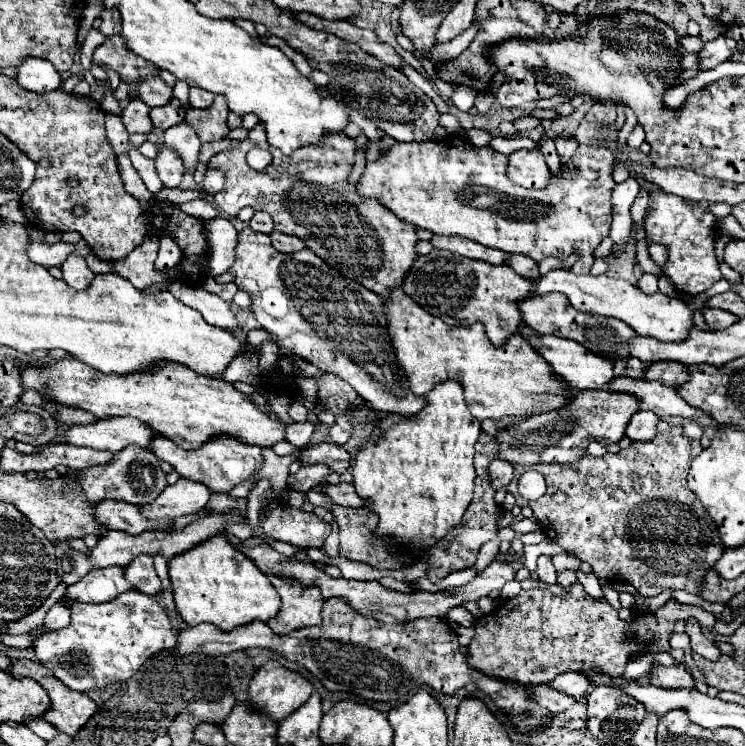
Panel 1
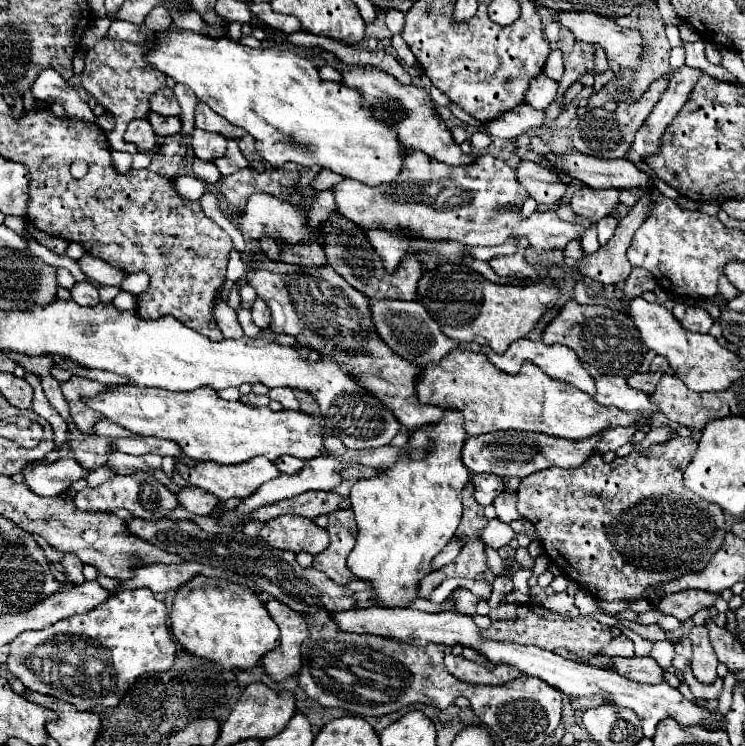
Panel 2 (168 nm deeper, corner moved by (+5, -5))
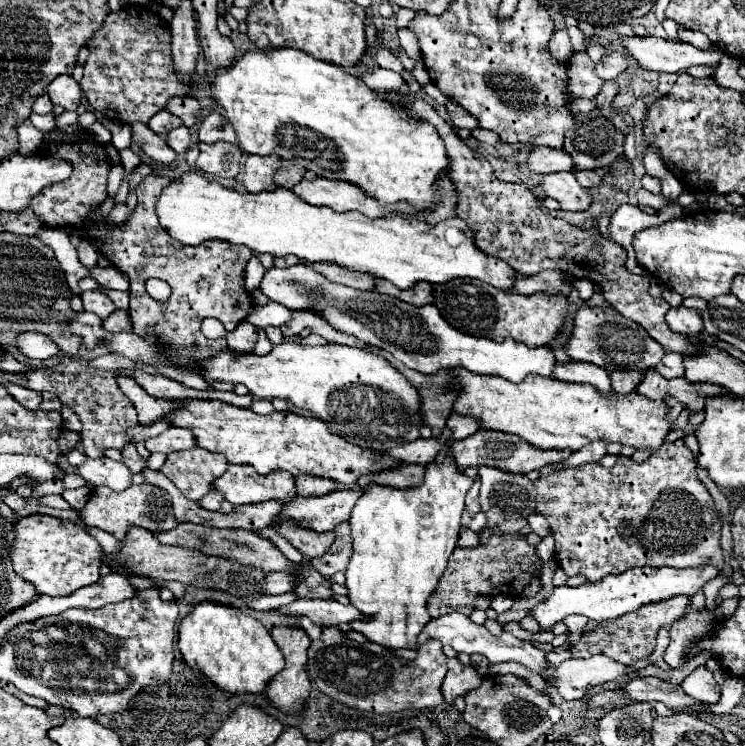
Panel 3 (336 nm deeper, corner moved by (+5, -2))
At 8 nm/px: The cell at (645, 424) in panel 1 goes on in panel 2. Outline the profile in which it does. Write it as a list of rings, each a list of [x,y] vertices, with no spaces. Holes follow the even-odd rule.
[[[637,423],[627,425],[627,427],[609,427],[607,431],[603,431],[605,435],[601,437],[601,441],[595,447],[595,453],[607,453],[607,451],[617,451],[619,447],[623,447],[625,443],[631,441],[631,437],[637,431]]]

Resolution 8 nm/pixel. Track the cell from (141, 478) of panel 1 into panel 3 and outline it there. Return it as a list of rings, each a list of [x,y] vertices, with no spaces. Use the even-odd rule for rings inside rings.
[[[133,484],[125,492],[113,492],[105,486],[99,486],[93,490],[89,502],[79,512],[79,516],[87,526],[101,528],[101,530],[113,534],[117,540],[123,540],[127,536],[129,528],[133,528],[133,526],[145,528],[149,532],[165,532],[165,530],[173,530],[179,524],[173,516],[169,494],[165,494],[165,490],[161,490],[153,484],[141,484],[141,486]]]

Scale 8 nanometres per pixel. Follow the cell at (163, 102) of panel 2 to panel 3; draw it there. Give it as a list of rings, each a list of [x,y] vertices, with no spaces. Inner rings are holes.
[[[171,98],[167,104],[167,110],[183,120],[187,128],[195,126],[201,118],[201,104],[197,98]]]

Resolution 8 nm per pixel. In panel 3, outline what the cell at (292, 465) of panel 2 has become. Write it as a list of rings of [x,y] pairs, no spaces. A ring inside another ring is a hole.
[[[297,476],[295,484],[297,484],[299,496],[321,496],[321,494],[331,494],[341,488],[337,482],[331,482],[325,478],[323,480],[321,478],[307,478],[307,476]]]

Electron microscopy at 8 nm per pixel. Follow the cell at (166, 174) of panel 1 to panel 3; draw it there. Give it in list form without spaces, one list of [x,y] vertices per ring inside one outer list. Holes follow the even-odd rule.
[[[179,126],[175,130],[171,130],[167,134],[167,144],[177,152],[183,154],[189,148],[189,128],[187,126]]]

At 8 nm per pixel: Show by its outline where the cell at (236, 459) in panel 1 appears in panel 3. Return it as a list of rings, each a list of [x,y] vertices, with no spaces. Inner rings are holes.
[[[229,464],[227,472],[213,482],[213,488],[219,490],[233,506],[257,504],[267,500],[289,502],[297,496],[295,478],[281,470],[261,476],[253,466],[235,466]]]

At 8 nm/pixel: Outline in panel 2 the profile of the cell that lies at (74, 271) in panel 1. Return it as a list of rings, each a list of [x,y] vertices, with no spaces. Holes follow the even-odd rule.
[[[77,281],[71,289],[71,299],[79,305],[97,305],[99,303],[99,293],[93,283],[87,281]]]

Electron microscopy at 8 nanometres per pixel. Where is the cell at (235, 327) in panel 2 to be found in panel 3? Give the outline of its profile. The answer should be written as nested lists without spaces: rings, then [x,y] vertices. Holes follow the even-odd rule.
[[[241,322],[233,332],[227,334],[227,350],[237,350],[237,354],[251,354],[257,342],[257,328],[249,322]]]

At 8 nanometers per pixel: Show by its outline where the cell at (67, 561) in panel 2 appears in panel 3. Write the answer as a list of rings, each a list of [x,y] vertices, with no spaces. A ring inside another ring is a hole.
[[[31,514],[27,518],[21,518],[15,524],[15,542],[11,546],[9,558],[13,562],[13,570],[17,576],[21,576],[25,582],[31,582],[37,590],[37,594],[47,596],[69,596],[73,590],[79,590],[83,586],[89,586],[99,580],[99,568],[103,564],[103,550],[99,542],[85,530],[83,522],[71,522],[71,520],[59,520],[47,514]]]

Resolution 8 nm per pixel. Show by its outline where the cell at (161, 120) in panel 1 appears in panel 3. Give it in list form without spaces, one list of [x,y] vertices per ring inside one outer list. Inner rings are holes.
[[[161,110],[161,112],[157,112],[151,120],[149,120],[149,128],[155,132],[155,134],[167,134],[169,130],[173,130],[173,128],[177,128],[177,126],[181,126],[183,122],[177,118],[177,116],[173,116],[171,112],[167,112],[167,110]]]

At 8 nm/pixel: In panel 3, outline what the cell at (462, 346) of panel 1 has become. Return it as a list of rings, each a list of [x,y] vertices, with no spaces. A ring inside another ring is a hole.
[[[453,370],[457,376],[459,398],[455,412],[477,416],[481,428],[517,434],[539,450],[579,450],[593,440],[619,442],[637,450],[657,450],[665,436],[673,430],[669,422],[669,406],[663,400],[641,398],[639,394],[605,396],[589,384],[571,384],[553,378],[529,374],[523,382],[513,384],[501,376],[479,376],[469,370]]]

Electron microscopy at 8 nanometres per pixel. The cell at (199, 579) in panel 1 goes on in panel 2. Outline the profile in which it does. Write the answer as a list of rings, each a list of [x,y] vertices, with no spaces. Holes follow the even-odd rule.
[[[193,577],[189,585],[175,589],[169,617],[171,631],[183,649],[193,655],[211,659],[225,669],[249,669],[279,643],[279,627],[269,617],[269,611],[257,593],[249,593],[249,589],[243,585],[239,587],[233,583],[213,581],[211,577]]]

